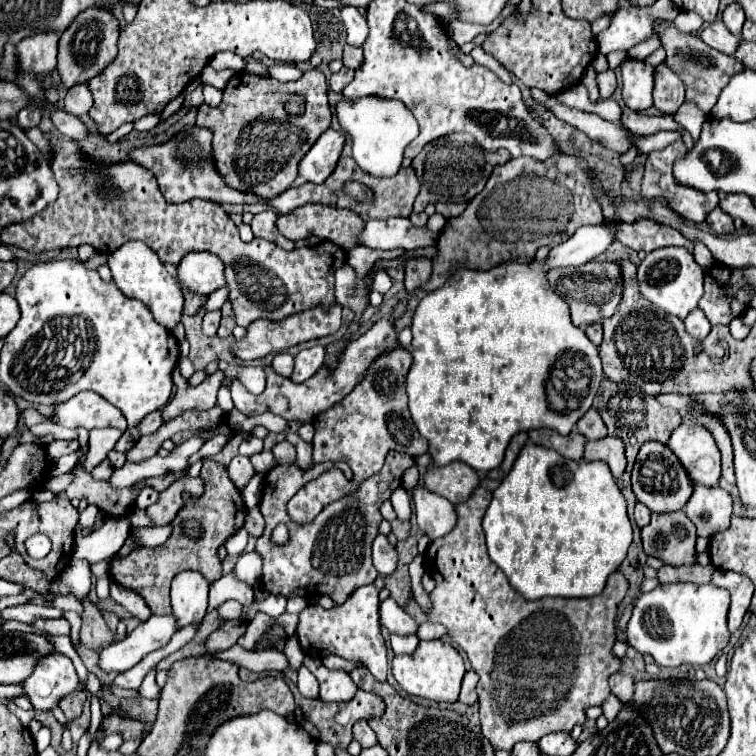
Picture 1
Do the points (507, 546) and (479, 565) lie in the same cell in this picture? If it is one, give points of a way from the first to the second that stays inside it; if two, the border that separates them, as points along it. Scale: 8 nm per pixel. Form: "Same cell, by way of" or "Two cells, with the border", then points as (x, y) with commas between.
Two cells, with the border (483, 530), (489, 560), (492, 560), (493, 564), (496, 564), (497, 568), (500, 568), (501, 572), (504, 572), (505, 576), (508, 579)

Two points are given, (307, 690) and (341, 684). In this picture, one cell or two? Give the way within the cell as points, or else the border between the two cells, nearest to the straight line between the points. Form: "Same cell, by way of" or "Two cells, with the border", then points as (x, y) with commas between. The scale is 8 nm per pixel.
Two cells, with the border (303, 666), (306, 666), (316, 676), (316, 679), (318, 680), (318, 698)

